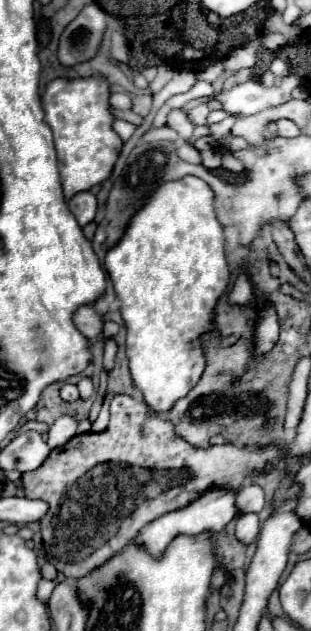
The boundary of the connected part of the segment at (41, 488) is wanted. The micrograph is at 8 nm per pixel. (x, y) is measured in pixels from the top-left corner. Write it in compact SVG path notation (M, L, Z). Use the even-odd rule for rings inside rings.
M114 395L110 403L110 425L102 433L84 433L72 437L66 445L52 449L48 459L30 473L22 475L28 499L44 499L50 503L48 515L40 521L46 557L56 571L66 579L80 579L102 567L130 543L138 531L156 517L176 511L196 499L212 485L228 485L240 489L244 479L254 469L270 467L280 457L280 451L248 451L234 445L214 445L210 449L194 449L178 439L172 425L156 415L150 415L142 399L130 395Z

